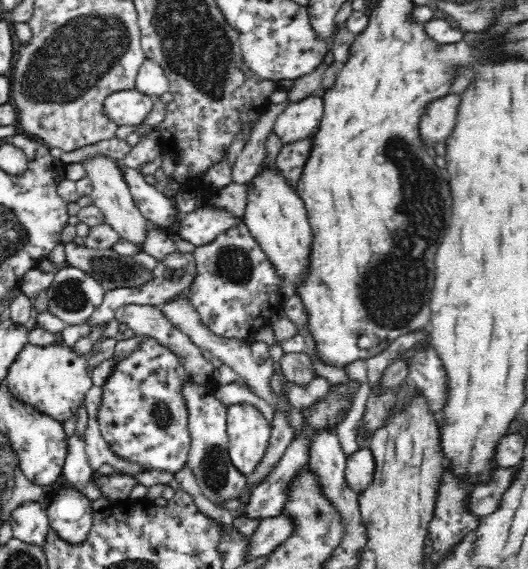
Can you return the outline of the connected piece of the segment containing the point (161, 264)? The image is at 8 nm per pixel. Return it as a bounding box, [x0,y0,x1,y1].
[88,249,199,324]

